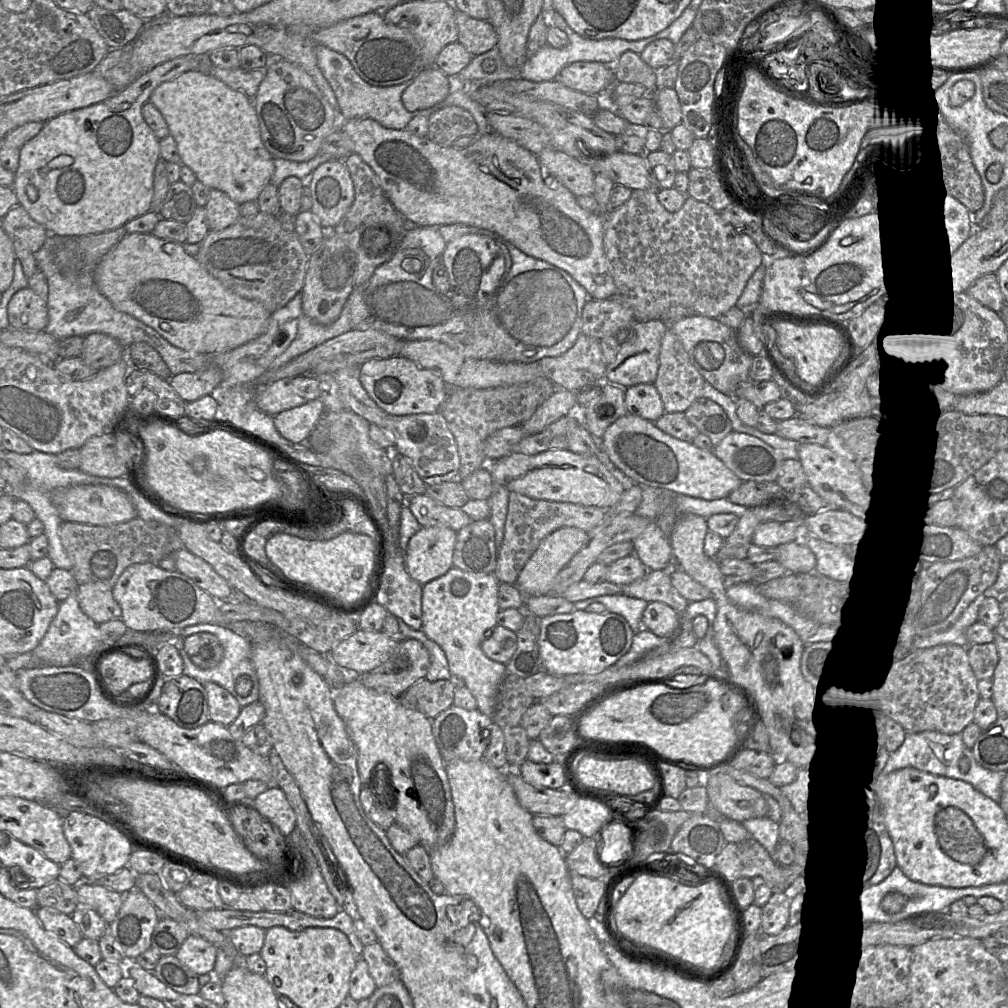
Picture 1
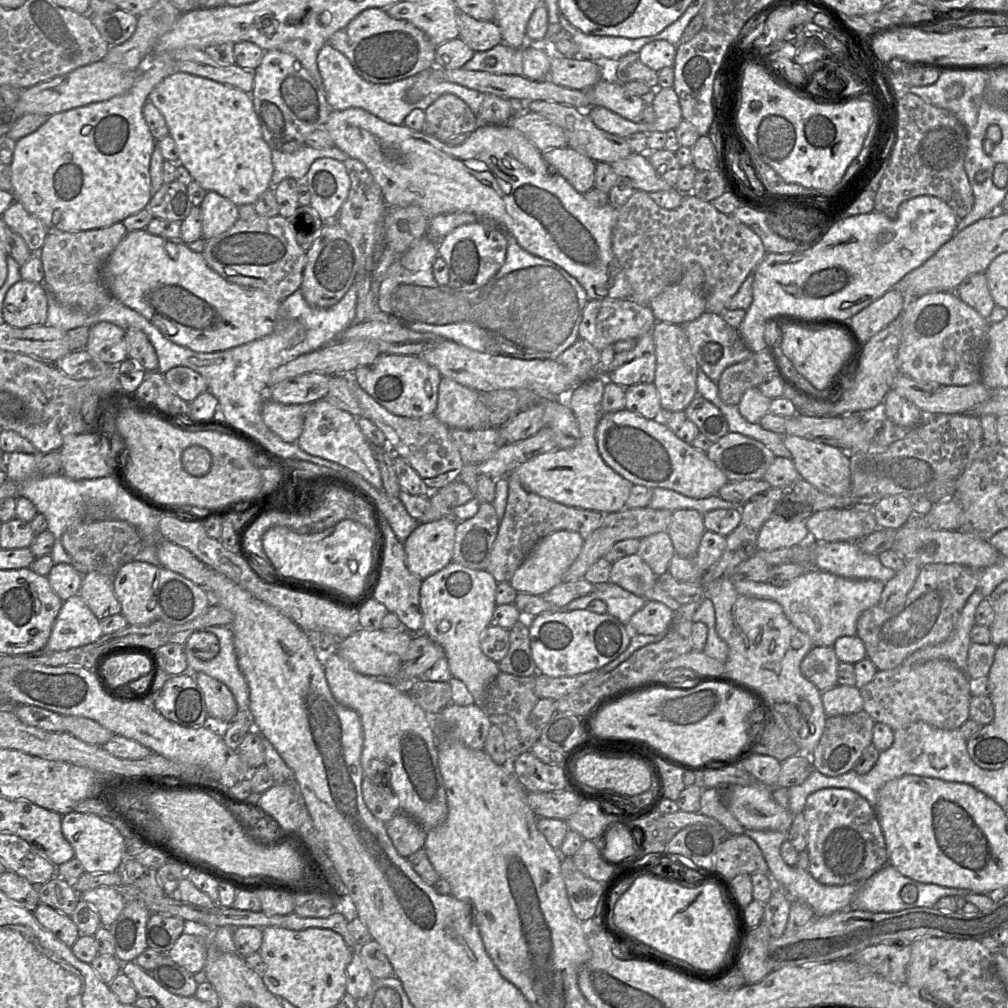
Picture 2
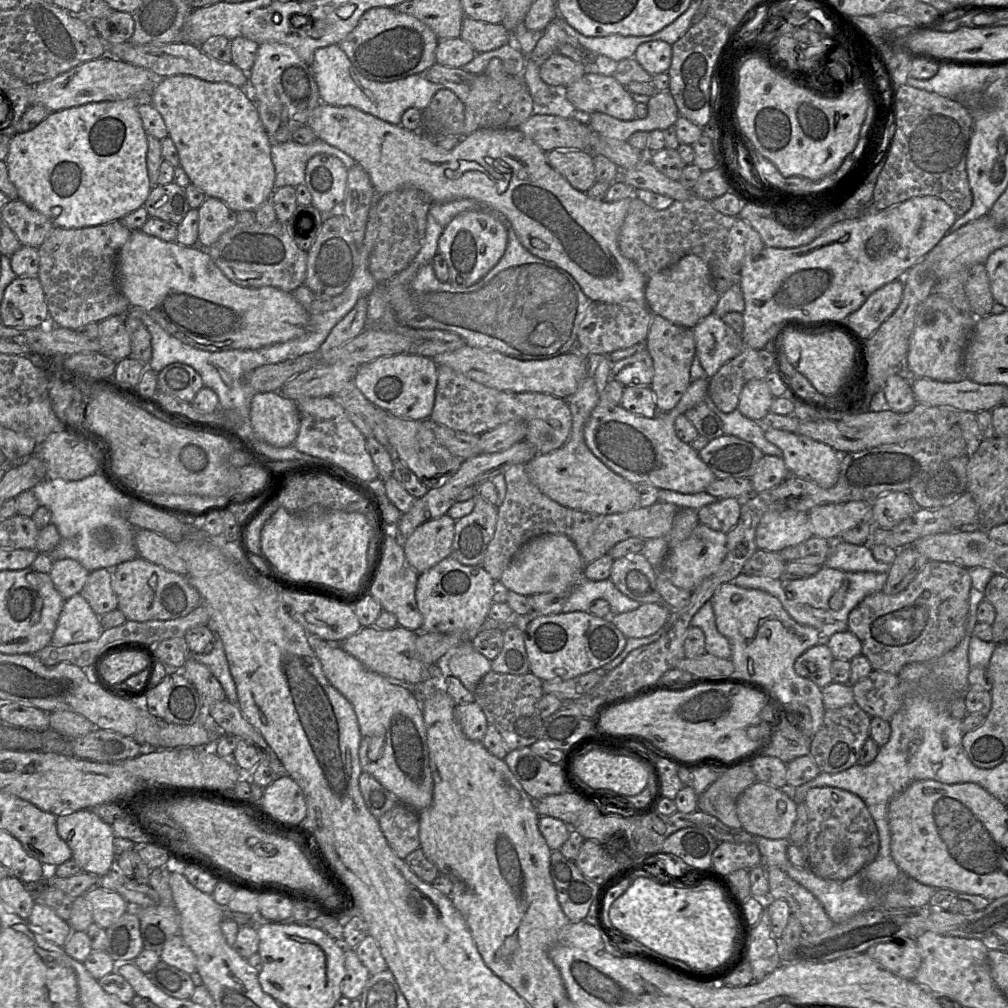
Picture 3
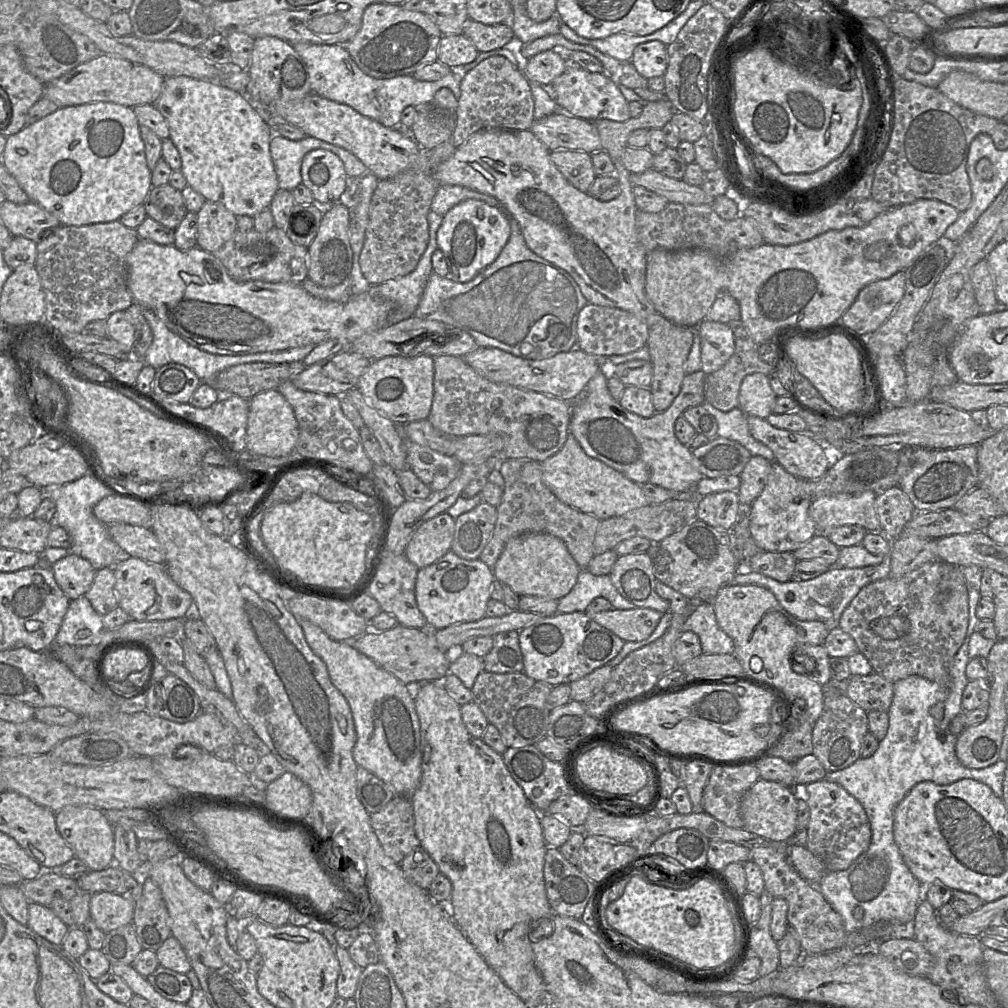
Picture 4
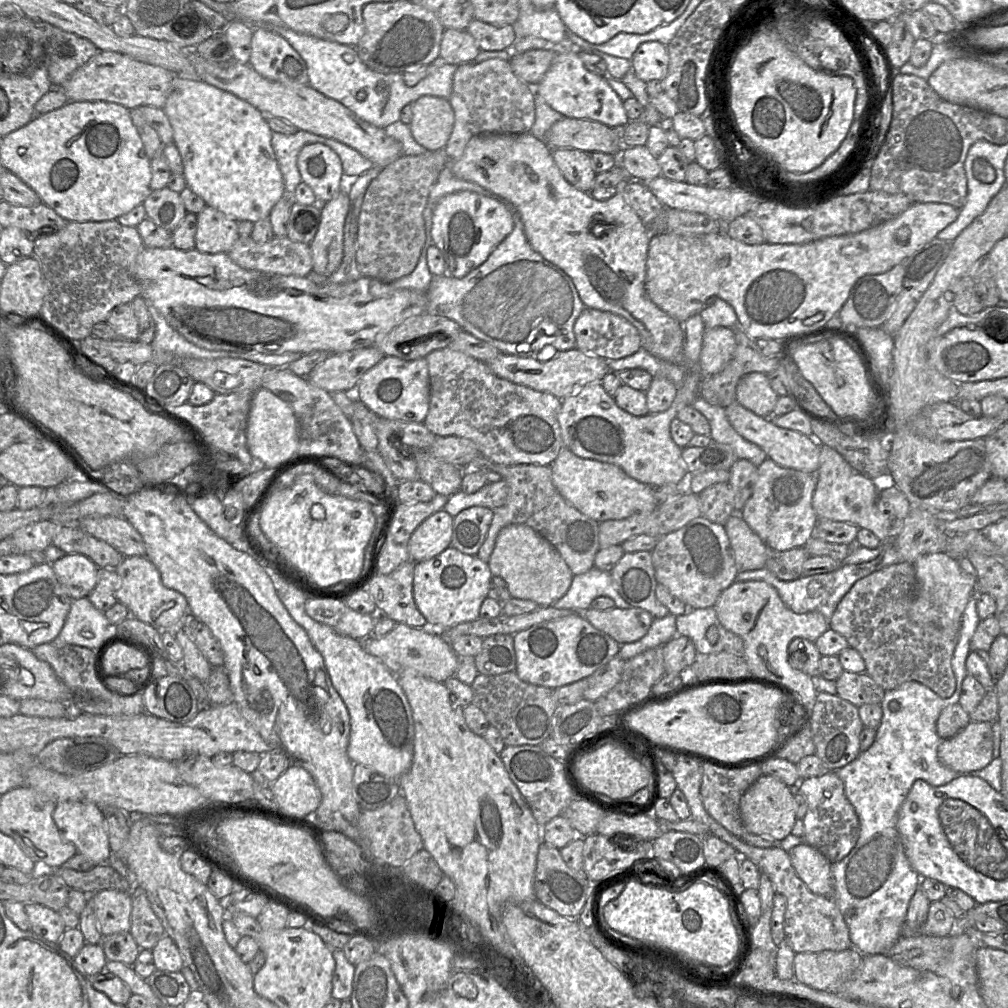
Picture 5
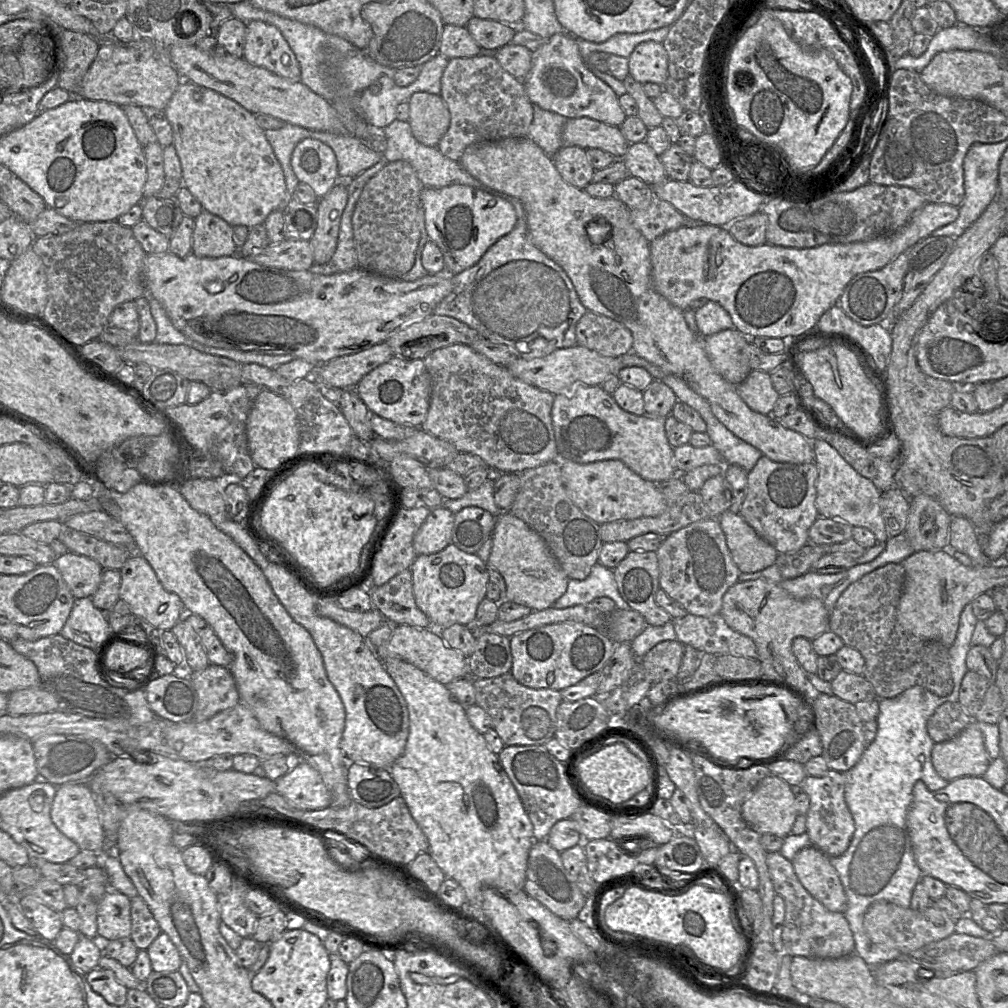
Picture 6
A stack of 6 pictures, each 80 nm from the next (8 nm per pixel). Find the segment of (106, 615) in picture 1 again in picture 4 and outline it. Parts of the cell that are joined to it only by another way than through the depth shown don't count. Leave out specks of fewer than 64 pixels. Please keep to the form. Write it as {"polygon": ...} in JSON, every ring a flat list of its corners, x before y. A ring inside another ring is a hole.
{"polygon":[[102,568,96,571,93,583,84,595,93,609,101,616,119,606,114,585,115,575,113,568]]}

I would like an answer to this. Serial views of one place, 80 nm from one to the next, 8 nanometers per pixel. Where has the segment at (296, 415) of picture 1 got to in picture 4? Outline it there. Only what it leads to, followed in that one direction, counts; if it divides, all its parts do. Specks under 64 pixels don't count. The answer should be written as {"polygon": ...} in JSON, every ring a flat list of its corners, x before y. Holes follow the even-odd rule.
{"polygon":[[277,390,262,391,249,400,246,432,246,450,252,454,282,457,295,451,299,426,294,411,285,397]]}

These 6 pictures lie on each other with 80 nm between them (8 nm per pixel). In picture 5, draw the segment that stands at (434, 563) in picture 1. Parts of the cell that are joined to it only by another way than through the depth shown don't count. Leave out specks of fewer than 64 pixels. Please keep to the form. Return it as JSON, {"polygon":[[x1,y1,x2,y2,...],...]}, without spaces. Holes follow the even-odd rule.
{"polygon":[[440,510,426,518,412,533,408,542,410,560,429,560,451,546,453,519,448,512]]}

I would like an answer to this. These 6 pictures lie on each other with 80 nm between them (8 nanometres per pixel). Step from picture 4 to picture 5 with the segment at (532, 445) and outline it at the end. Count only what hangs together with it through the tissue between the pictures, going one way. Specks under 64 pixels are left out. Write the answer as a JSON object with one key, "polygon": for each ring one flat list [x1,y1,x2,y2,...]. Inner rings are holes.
{"polygon":[[449,347,426,357,430,405,424,425,436,436,458,436,473,441,480,455,502,465,550,465,562,448,558,413,562,400,496,376,484,363]]}

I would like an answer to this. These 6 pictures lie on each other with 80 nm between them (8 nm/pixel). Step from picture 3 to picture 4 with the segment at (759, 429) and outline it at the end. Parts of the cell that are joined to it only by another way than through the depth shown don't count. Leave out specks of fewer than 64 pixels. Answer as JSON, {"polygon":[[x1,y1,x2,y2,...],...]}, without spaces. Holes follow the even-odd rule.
{"polygon":[[706,401,702,403,702,406,716,419,718,424,718,437,738,442,752,456,762,456,770,462,775,461,772,450,751,435,747,415,740,407,723,412]]}

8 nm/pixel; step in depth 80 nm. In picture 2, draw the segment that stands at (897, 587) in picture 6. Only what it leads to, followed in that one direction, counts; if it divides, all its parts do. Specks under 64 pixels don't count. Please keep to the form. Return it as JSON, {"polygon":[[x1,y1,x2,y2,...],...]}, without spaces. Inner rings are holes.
{"polygon":[[957,563,923,564,912,589,901,605,894,609,885,609,879,605,866,609,857,620,857,636,863,641,866,655,877,670,893,669,916,650,945,641,953,632,967,599,977,589,982,572,983,569]]}

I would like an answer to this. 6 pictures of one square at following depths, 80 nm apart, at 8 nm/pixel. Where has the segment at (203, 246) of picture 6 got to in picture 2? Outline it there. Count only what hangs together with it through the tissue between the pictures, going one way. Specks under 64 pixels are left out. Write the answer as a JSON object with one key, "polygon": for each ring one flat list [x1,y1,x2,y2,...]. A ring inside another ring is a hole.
{"polygon":[[207,192,199,206,202,213,202,239,209,240,229,230,238,220,238,206,216,192]]}

